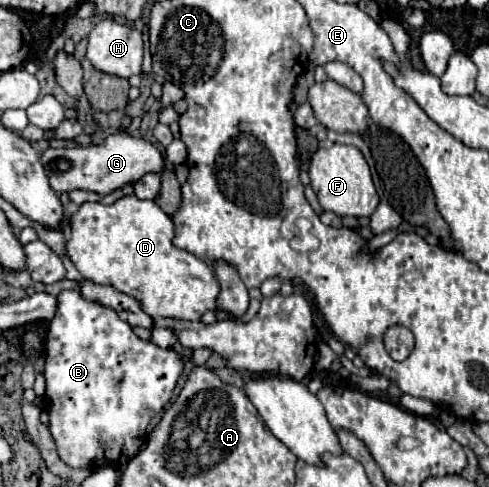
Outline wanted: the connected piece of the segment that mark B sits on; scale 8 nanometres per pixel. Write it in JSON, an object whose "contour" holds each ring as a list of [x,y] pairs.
{"contour":[[[75,289],[57,295],[57,313],[45,335],[45,359],[45,395],[51,401],[47,427],[57,445],[57,453],[65,465],[91,471],[103,465],[119,469],[123,461],[127,463],[127,459],[139,453],[149,423],[171,401],[173,389],[185,367],[177,351],[161,349],[151,341],[139,339],[113,309],[85,301]]]}

